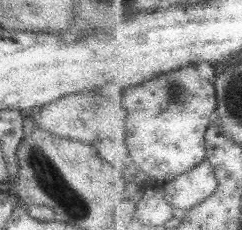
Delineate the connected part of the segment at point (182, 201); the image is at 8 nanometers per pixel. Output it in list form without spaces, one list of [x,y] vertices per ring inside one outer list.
[[[207,159],[192,171],[179,175],[171,182],[163,184],[166,199],[174,208],[191,210],[208,199],[219,186],[214,165]]]

